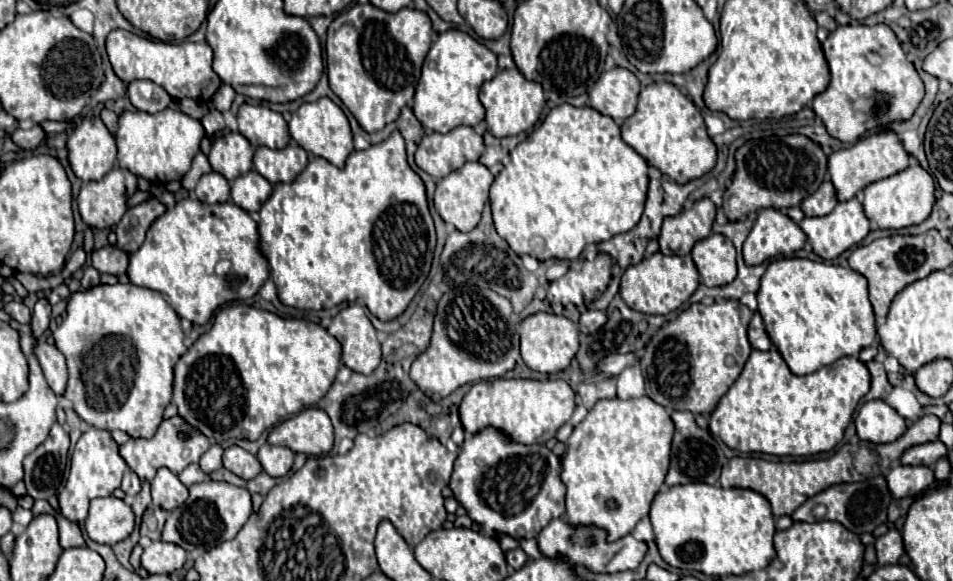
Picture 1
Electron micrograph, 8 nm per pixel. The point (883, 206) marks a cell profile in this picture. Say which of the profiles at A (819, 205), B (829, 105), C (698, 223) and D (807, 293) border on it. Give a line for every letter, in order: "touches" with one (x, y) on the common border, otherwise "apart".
A: apart
B: apart
C: apart
D: apart

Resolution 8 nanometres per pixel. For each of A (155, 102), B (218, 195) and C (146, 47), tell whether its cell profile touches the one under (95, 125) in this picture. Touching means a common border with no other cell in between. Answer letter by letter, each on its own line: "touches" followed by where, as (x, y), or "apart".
A: apart
B: apart
C: apart

